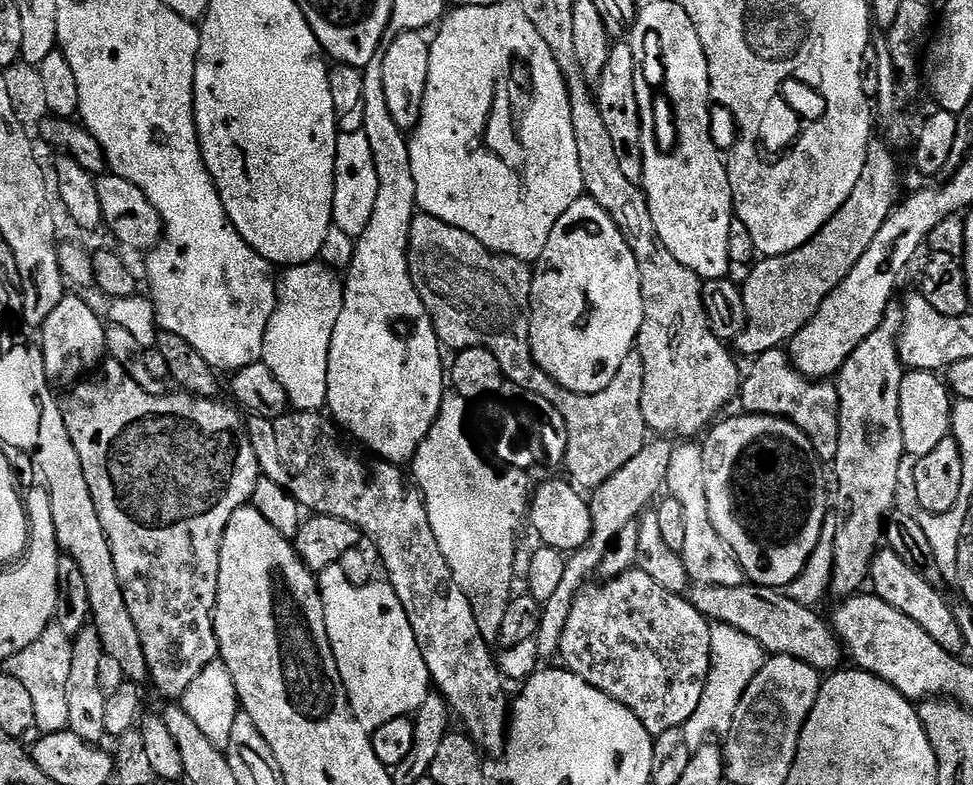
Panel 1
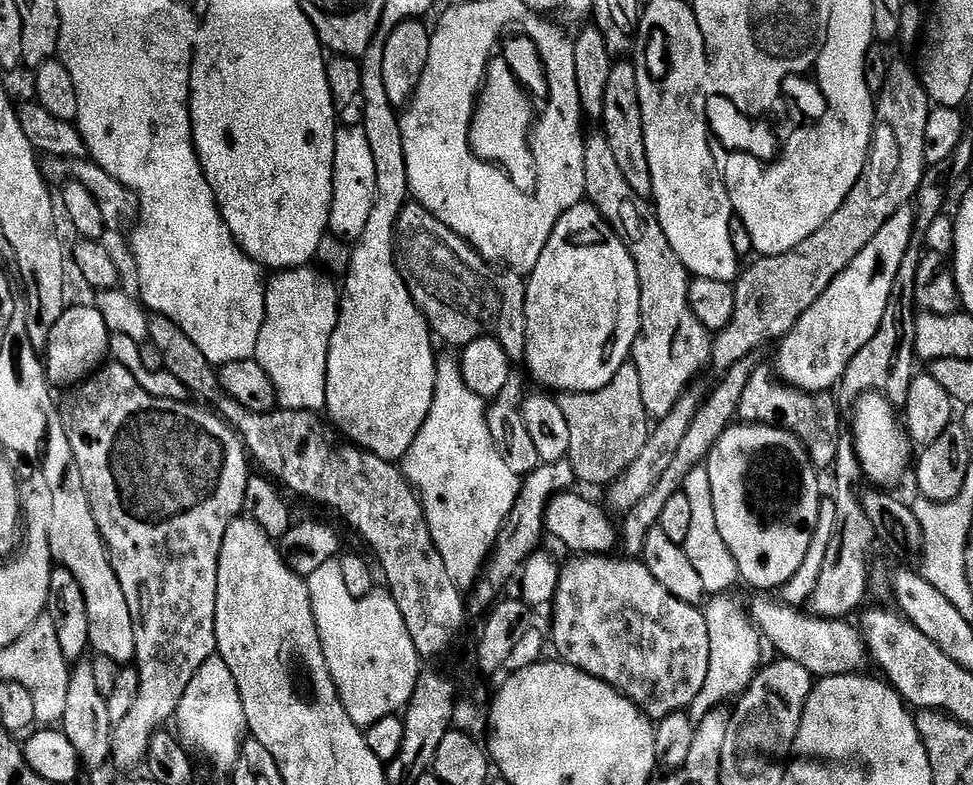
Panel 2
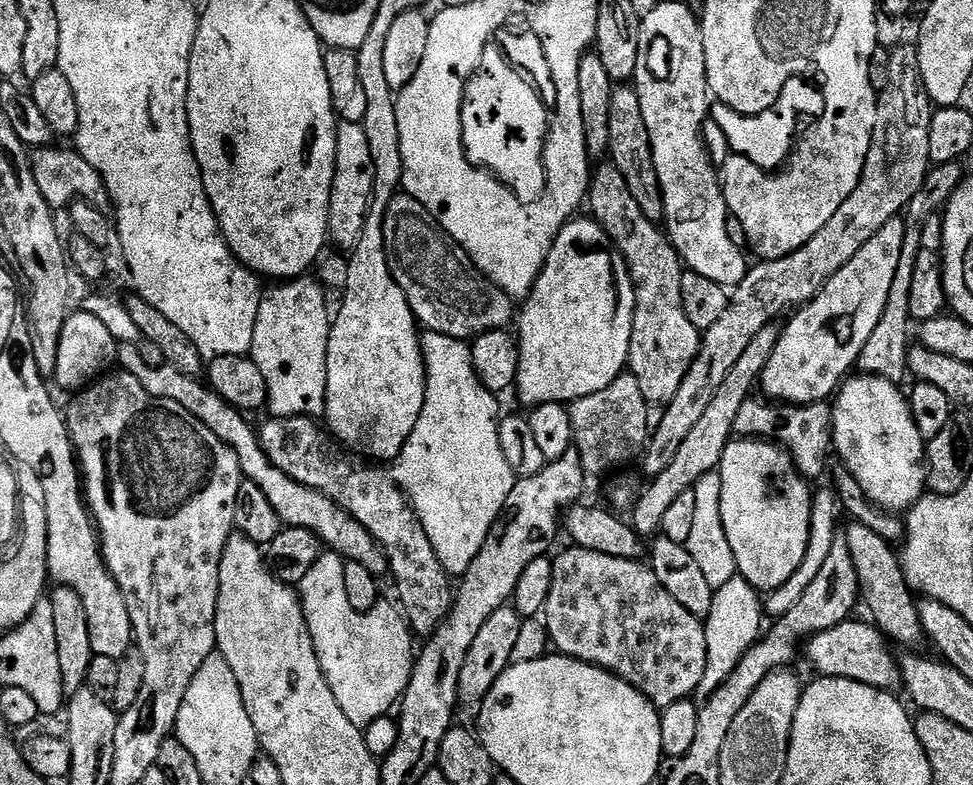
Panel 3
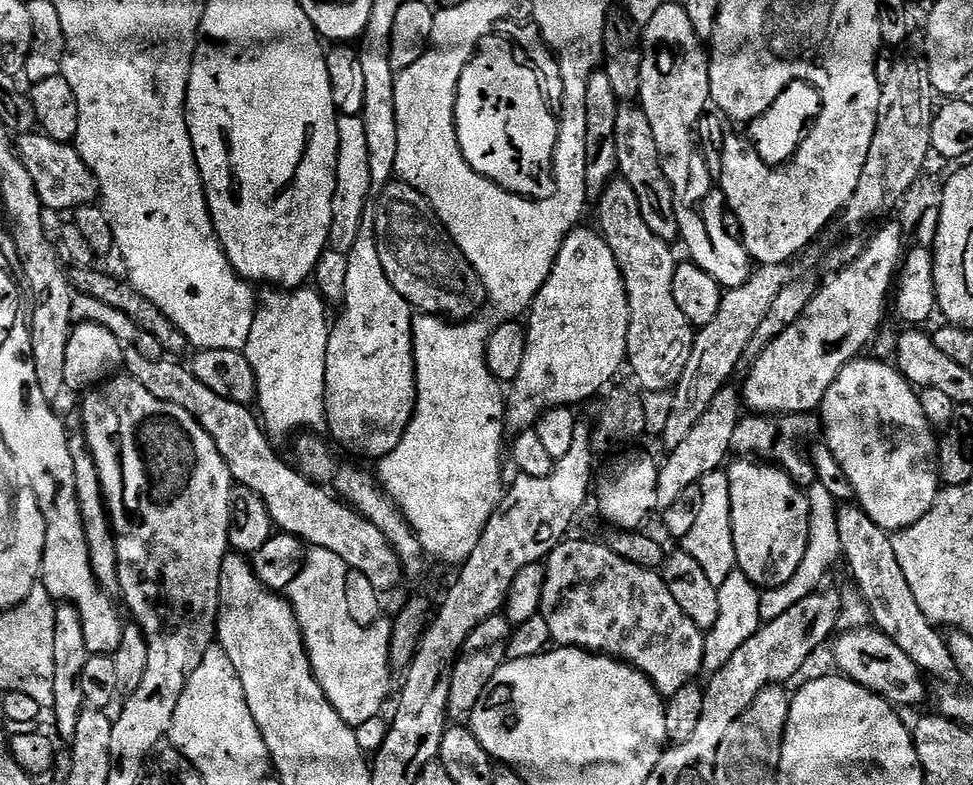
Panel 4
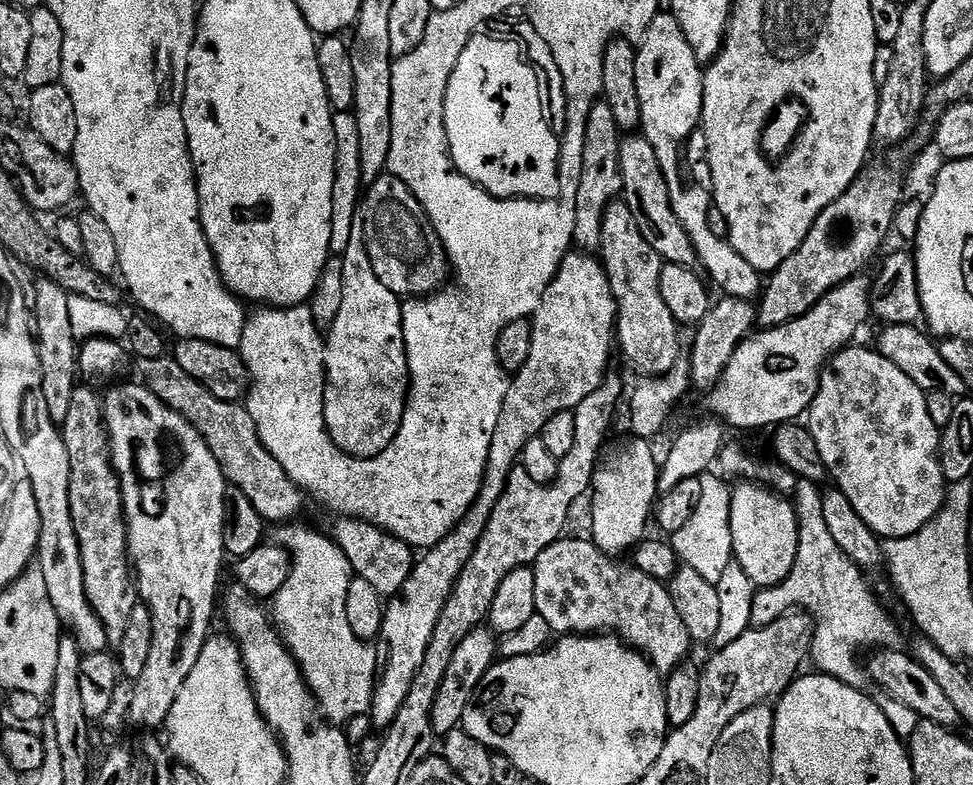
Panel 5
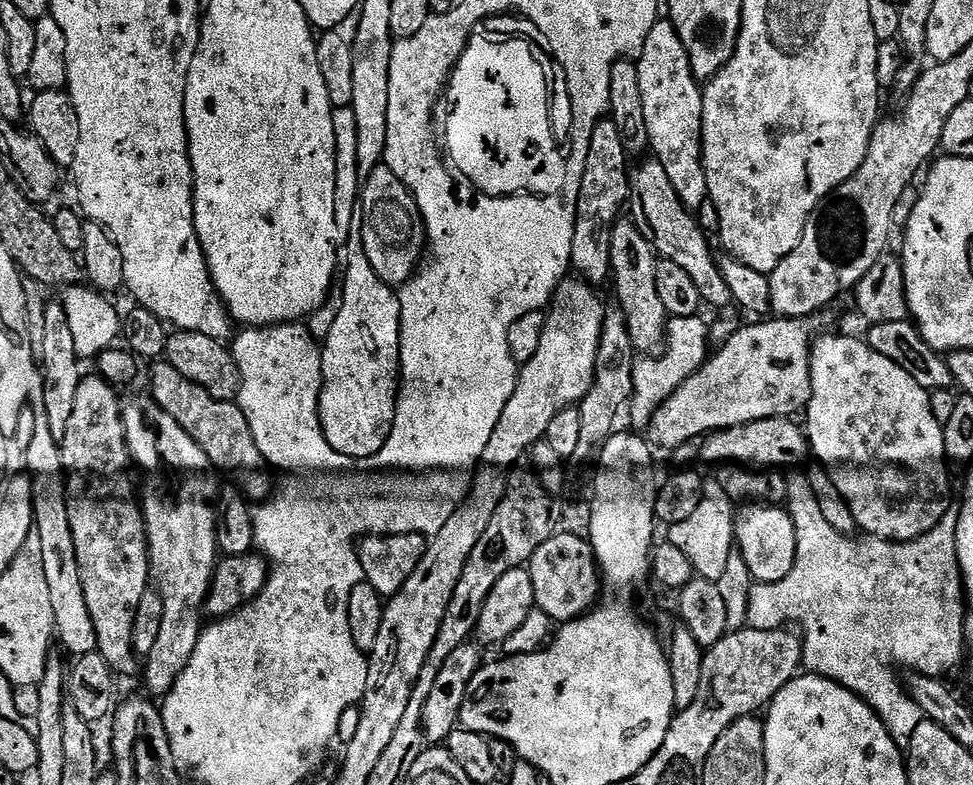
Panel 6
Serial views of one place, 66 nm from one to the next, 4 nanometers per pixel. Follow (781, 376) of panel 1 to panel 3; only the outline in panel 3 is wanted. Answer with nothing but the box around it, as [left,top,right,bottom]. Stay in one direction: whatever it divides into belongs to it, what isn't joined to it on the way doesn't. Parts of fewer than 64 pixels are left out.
[734,398,834,477]

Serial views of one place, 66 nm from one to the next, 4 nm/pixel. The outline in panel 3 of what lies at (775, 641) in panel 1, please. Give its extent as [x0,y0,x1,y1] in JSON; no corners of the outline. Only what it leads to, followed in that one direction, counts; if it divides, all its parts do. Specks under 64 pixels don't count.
[807,619,902,689]

